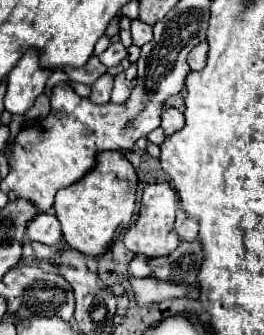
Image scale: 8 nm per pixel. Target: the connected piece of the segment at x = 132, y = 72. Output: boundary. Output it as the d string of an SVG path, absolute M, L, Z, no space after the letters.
M130 65L126 71L118 73L112 89L112 103L124 103L130 97L130 81L136 77L136 65Z

